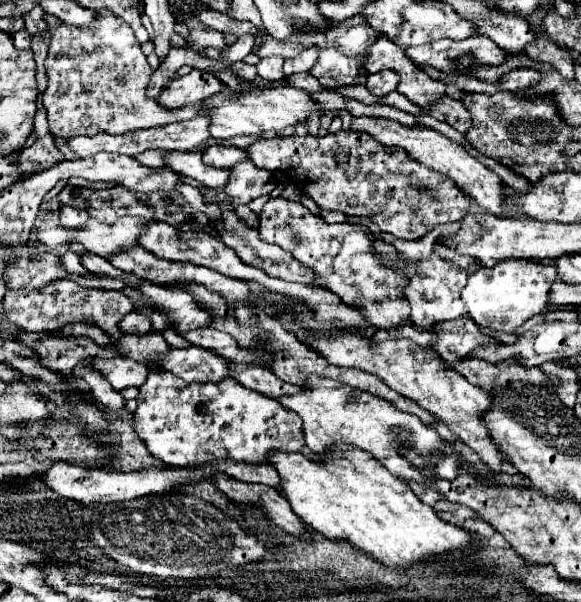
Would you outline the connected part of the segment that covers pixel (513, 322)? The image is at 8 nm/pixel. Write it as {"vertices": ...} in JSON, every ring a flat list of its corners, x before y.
{"vertices":[[504,259,494,267,478,267,462,289,462,303,468,315,490,331,516,333,524,321,538,315,548,299,550,287,556,281,556,265,544,265,532,259]]}

